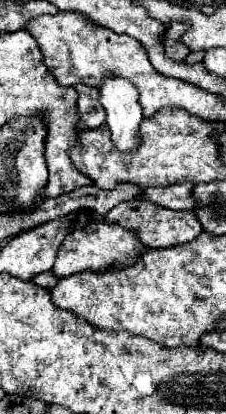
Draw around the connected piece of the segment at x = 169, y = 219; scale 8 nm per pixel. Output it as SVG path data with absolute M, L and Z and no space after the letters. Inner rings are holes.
M130 199L130 201L116 205L114 209L110 209L104 215L104 221L134 229L138 233L140 241L144 241L148 247L154 247L154 249L184 245L188 241L194 241L202 233L202 225L198 223L198 219L194 217L192 211L172 211L172 209L164 209L160 205L140 201L140 199Z

